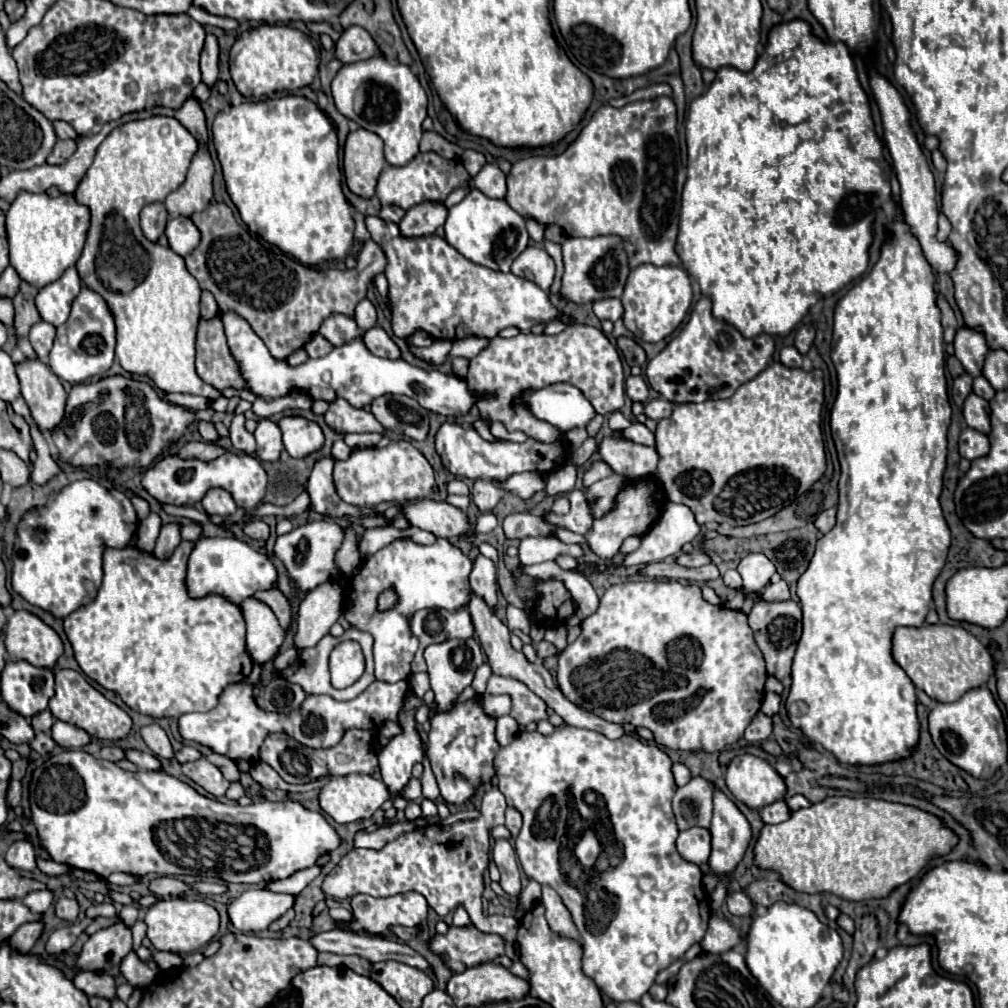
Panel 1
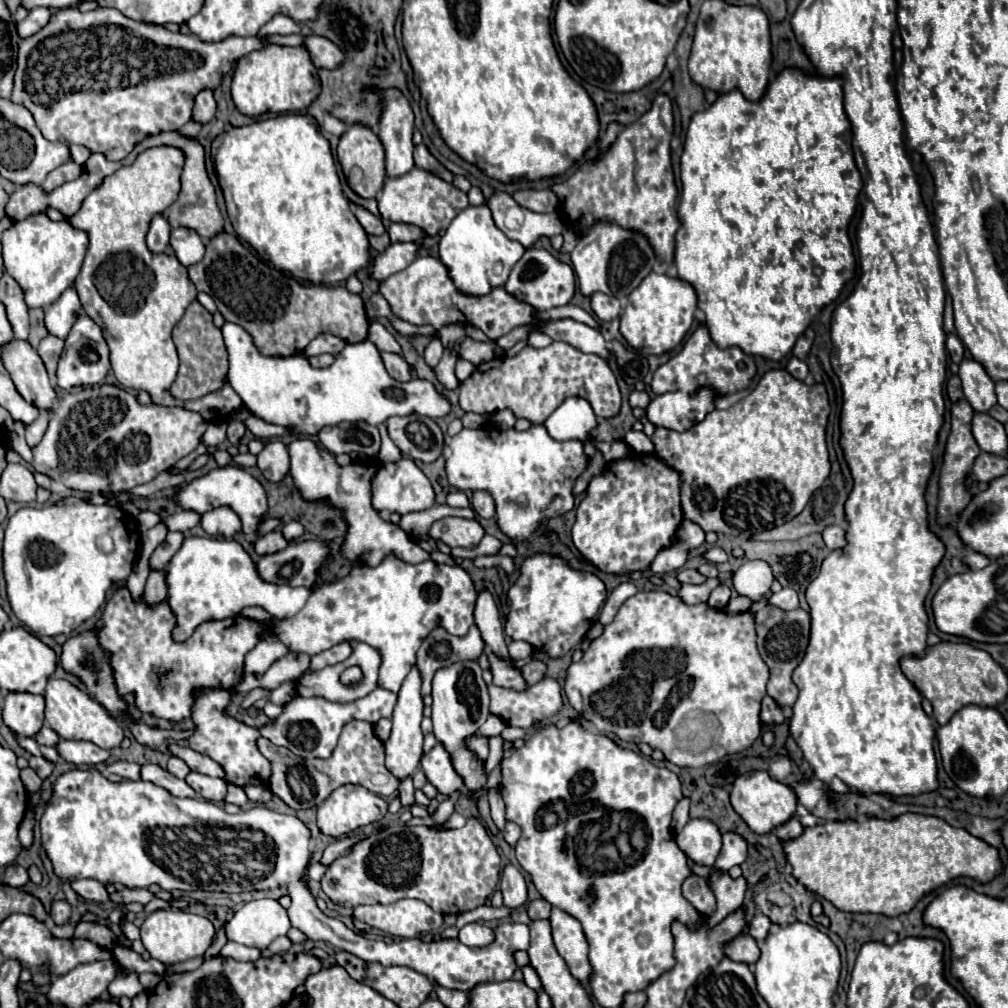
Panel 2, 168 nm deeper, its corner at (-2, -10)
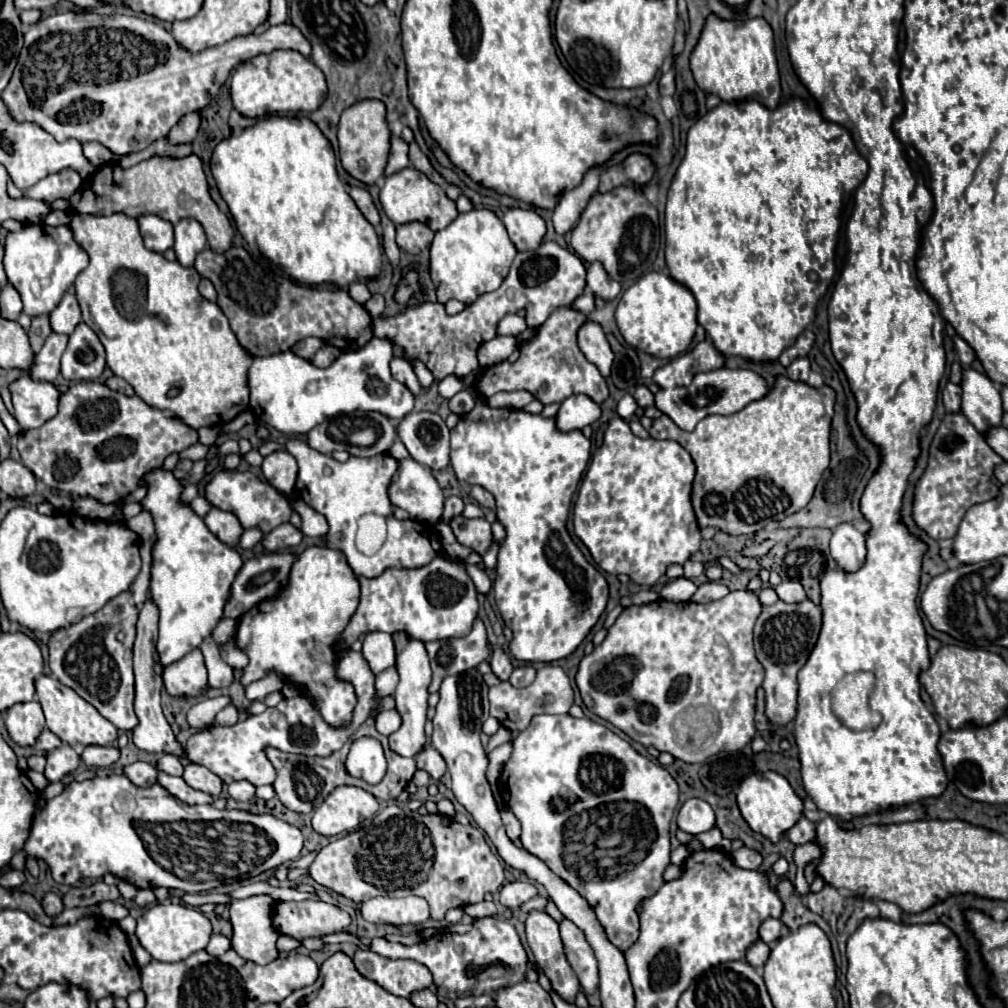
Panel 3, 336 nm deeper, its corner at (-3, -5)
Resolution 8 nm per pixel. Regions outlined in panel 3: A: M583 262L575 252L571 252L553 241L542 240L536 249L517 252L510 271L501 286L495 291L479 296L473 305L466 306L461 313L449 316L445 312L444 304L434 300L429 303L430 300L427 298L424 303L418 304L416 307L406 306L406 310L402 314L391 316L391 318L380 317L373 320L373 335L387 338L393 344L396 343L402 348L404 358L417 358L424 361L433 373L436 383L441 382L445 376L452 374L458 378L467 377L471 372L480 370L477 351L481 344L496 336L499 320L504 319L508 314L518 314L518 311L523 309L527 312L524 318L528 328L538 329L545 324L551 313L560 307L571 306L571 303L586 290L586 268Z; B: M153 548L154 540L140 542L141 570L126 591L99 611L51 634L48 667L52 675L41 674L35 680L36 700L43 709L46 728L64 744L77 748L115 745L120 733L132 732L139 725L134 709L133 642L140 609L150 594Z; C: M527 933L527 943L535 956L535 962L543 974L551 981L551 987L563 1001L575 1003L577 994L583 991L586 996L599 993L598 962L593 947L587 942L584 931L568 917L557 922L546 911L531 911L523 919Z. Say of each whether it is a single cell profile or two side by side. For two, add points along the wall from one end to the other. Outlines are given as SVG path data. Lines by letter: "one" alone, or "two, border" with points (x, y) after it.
A: one
B: two, border (51, 675), (54, 675), (64, 684), (70, 686), (90, 702), (121, 732)
C: two, border (558, 922), (560, 941), (565, 958), (576, 975), (582, 990)

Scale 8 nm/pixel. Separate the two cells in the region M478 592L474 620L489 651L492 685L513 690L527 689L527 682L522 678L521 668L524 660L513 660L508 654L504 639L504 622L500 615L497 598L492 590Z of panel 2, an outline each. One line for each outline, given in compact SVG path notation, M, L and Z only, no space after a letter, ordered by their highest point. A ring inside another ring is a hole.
M492 590L490 592L478 592L474 620L475 625L481 632L481 636L486 645L486 650L496 655L504 661L509 662L511 666L521 669L524 666L524 660L513 660L508 654L508 648L504 639L504 622L500 615L497 598Z
M489 652L490 670L492 671L492 685L513 690L527 689L527 682L522 678L521 669L511 666L509 662L497 658Z

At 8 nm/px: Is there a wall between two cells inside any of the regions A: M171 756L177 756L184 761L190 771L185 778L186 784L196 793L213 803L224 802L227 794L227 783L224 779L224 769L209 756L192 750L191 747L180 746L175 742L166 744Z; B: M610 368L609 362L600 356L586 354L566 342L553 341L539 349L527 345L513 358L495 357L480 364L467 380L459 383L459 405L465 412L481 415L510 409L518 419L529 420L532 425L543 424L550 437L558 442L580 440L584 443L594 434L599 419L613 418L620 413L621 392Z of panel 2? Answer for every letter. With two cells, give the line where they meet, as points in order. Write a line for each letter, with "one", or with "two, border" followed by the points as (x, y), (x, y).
A: two, border (191, 772), (197, 771), (223, 778)
B: two, border (598, 419), (589, 404), (582, 397), (571, 396), (543, 423)

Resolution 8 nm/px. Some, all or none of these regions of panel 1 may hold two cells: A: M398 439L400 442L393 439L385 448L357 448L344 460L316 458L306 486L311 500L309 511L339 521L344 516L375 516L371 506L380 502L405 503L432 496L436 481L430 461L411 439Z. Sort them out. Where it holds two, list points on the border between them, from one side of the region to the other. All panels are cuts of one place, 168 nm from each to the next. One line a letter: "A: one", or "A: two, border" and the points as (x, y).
A: two, border (335, 460), (332, 467), (332, 485), (337, 495), (352, 505), (367, 505), (370, 507)

